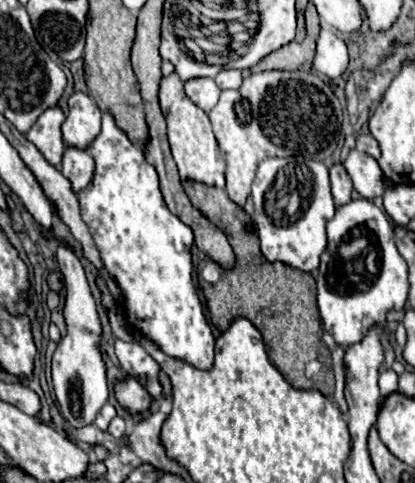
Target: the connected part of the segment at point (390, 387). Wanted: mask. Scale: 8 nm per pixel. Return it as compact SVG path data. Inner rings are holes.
M386 369L384 373L380 373L380 379L378 379L378 387L380 387L380 393L386 397L390 393L394 393L398 389L398 375L392 371L392 369Z

